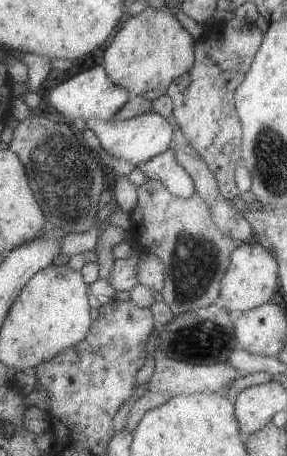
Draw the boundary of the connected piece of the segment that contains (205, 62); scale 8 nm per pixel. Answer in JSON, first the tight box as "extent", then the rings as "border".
{"extent":[167,23,264,201],"border":[[[247,23],[239,33],[217,33],[217,41],[195,41],[193,67],[176,83],[169,84],[167,95],[174,105],[172,120],[183,130],[184,136],[205,160],[218,183],[220,194],[227,201],[235,201],[241,191],[235,182],[235,169],[242,164],[242,125],[238,116],[234,93],[243,83],[264,34],[255,24]]]}

